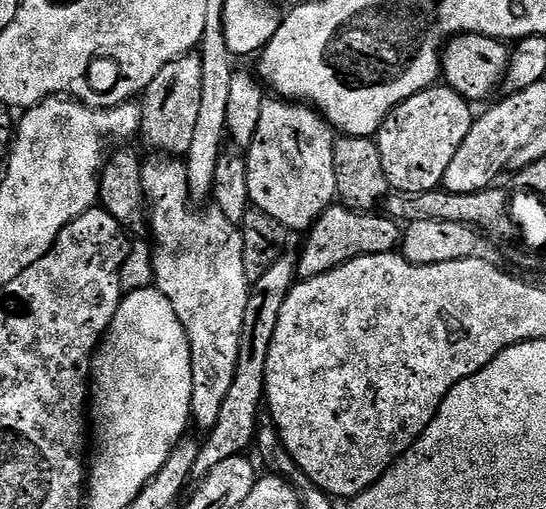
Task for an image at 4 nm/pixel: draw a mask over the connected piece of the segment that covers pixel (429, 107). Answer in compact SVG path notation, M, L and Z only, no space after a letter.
M447 86L425 88L419 94L407 98L381 123L375 137L379 154L383 158L383 170L394 193L419 194L442 187L447 166L463 145L475 119L470 101Z

